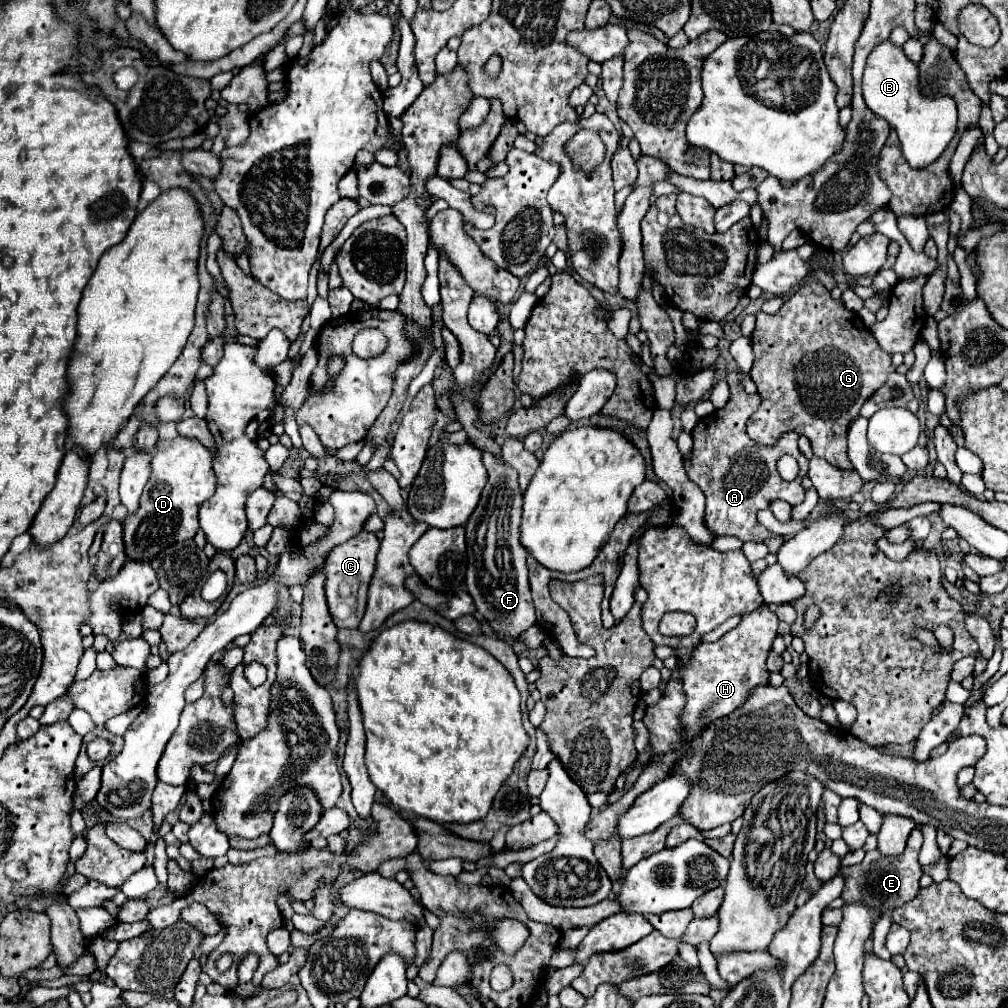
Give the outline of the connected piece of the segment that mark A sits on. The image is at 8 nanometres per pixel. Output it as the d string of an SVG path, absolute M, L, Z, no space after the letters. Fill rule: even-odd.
M738 372L728 374L730 384L730 400L722 410L714 410L712 414L700 418L696 428L692 430L694 448L692 458L684 460L686 474L690 480L694 480L700 490L706 496L706 528L716 536L736 536L742 542L762 542L768 546L770 554L776 554L780 544L784 542L784 536L772 534L762 524L758 524L756 514L758 510L764 510L770 506L772 500L786 500L792 506L798 506L804 502L804 488L802 488L802 476L808 472L808 460L798 450L798 434L788 432L778 440L774 448L762 448L758 444L750 444L750 438L746 436L746 420L758 410L760 396L750 396L744 392L742 382L738 380ZM790 454L798 460L800 474L796 480L786 482L778 474L776 462L780 456Z

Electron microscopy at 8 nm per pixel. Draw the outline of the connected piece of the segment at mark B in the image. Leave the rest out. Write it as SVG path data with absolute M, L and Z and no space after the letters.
M890 40L878 44L868 56L862 78L862 94L866 106L876 116L884 118L890 124L890 128L898 134L904 158L912 168L926 168L934 160L938 160L958 132L956 102L950 96L936 96L936 98L924 96L920 86L918 66L912 60L906 60L906 54Z

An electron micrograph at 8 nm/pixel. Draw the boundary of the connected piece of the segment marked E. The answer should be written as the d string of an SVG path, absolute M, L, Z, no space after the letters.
M918 828L912 830L906 850L902 852L902 856L898 856L898 860L886 860L882 858L882 854L878 850L866 852L866 858L850 868L844 868L842 872L846 872L846 888L842 892L844 902L854 902L854 900L862 900L866 904L870 904L872 908L878 908L880 912L886 912L890 908L896 908L908 900L912 900L920 886L918 880L922 876L922 868L918 864L918 852L922 846L922 832Z

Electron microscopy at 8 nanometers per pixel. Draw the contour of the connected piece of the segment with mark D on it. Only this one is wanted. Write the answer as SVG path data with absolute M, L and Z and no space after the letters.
M176 436L172 440L160 440L156 444L152 462L150 462L150 480L140 498L140 508L138 508L138 512L134 512L134 516L128 516L124 520L126 556L130 556L132 560L150 560L152 556L162 552L162 548L166 548L178 540L194 538L194 534L198 530L198 510L216 492L216 476L212 470L212 462L214 462L212 452L196 438Z

